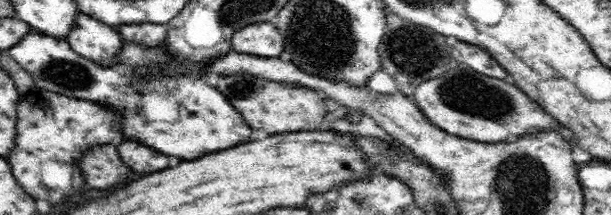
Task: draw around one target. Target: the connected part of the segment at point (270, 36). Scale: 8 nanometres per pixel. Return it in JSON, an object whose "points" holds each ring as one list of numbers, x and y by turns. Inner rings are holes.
{"points":[[257,22,237,30,232,36,232,49,256,56,278,56,282,52,282,36,270,22]]}

